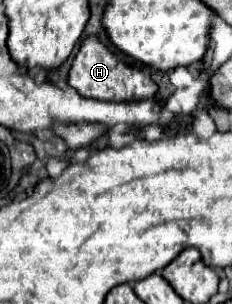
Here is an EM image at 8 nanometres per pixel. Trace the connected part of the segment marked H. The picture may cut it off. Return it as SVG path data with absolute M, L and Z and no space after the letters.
M90 36L82 42L72 68L68 76L68 84L84 98L94 98L94 100L104 100L104 102L140 102L140 100L150 100L156 96L158 86L148 78L144 72L140 72L134 66L124 64L118 60L98 38Z

